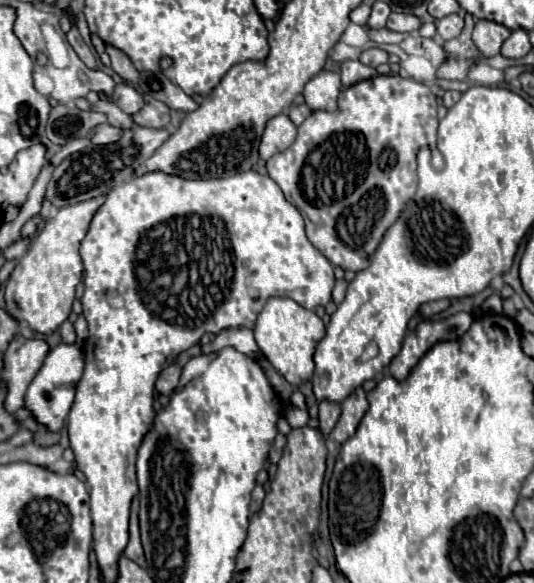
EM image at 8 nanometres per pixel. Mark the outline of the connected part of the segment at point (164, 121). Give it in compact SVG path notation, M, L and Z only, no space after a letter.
M150 98L150 104L146 104L138 114L134 114L134 122L140 126L164 128L170 124L170 108L164 102Z

